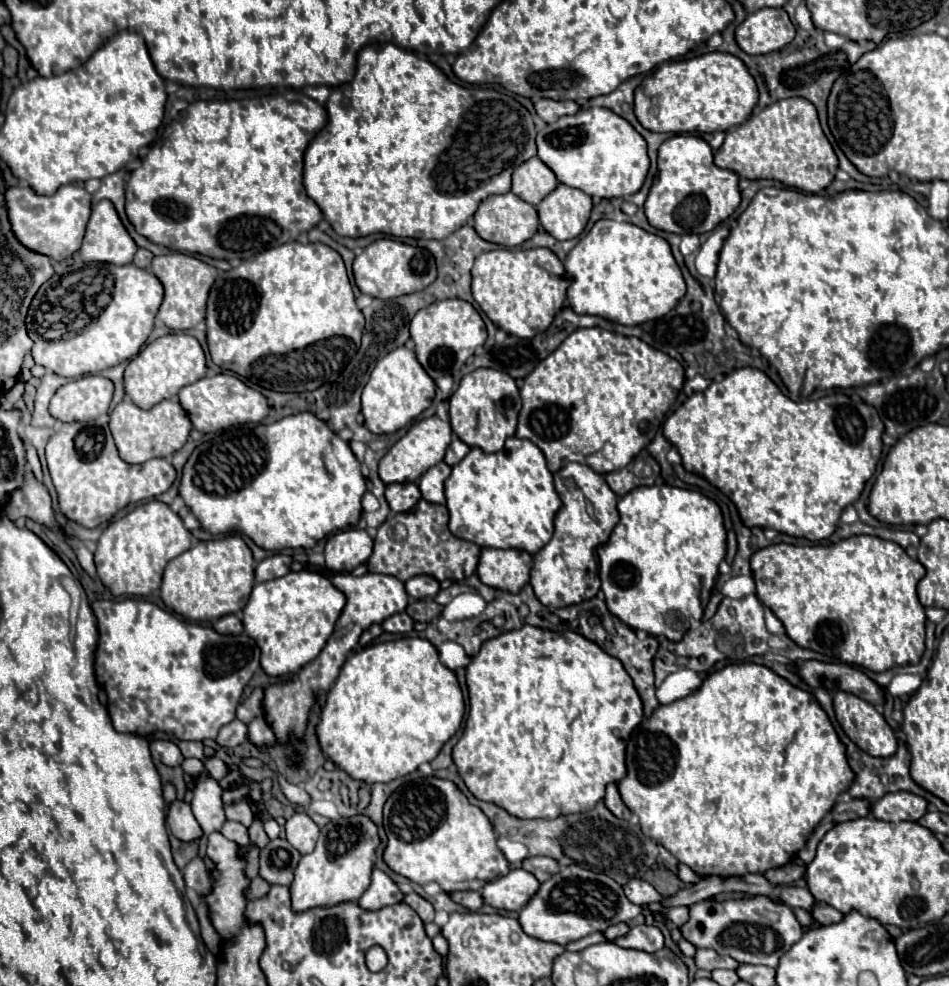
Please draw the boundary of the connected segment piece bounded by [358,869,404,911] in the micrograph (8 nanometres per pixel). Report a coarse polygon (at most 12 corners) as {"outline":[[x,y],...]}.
{"outline":[[380,869],[358,899],[362,909],[402,903],[404,893]]}

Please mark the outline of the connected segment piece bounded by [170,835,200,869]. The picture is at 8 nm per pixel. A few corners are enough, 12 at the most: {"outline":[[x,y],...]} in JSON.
{"outline":[[170,835],[172,855],[184,869],[200,851],[200,841],[184,843]]}

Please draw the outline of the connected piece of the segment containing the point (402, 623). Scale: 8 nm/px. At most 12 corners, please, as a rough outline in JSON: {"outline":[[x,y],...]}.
{"outline":[[396,613],[382,623],[388,633],[410,633],[414,621]]}

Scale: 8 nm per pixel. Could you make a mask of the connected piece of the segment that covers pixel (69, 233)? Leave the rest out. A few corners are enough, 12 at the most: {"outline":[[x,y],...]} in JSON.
{"outline":[[84,187],[6,189],[24,247],[56,261],[80,251],[92,205]]}

